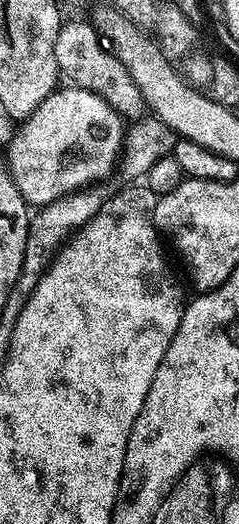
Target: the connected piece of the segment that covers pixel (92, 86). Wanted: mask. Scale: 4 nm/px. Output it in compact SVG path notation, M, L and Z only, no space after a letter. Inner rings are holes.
M65 20L58 31L58 39L54 43L54 59L58 59L58 67L65 78L69 77L71 84L77 89L94 91L114 111L119 113L125 122L133 123L146 117L146 106L142 97L142 91L138 89L138 83L126 71L126 67L106 48L101 34L96 33L90 26L82 21Z

